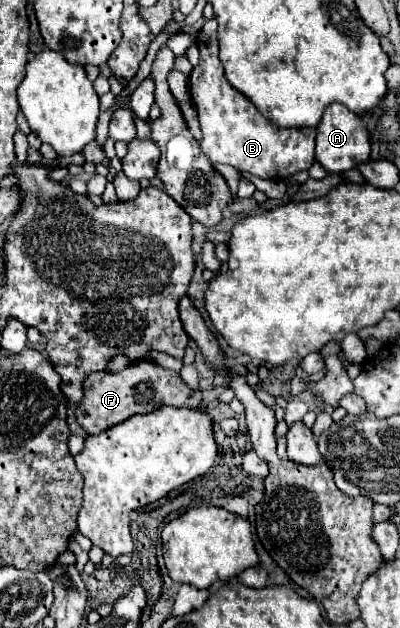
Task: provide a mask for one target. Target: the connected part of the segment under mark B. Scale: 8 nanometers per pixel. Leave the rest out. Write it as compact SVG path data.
M208 20L198 32L200 64L190 72L190 96L204 136L200 142L202 152L210 162L230 164L236 170L246 170L266 180L286 180L300 170L308 170L314 162L314 128L278 128L246 96L230 88L218 60L216 26L216 20Z

